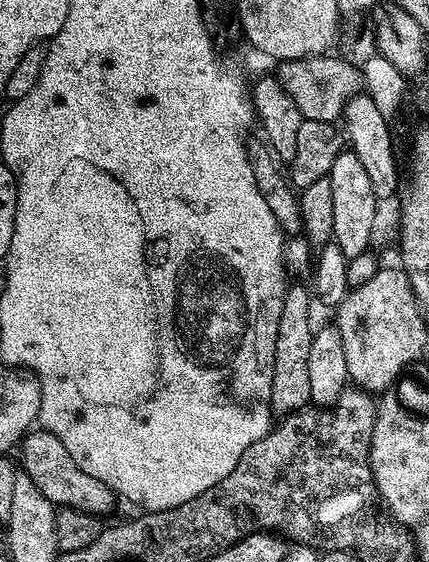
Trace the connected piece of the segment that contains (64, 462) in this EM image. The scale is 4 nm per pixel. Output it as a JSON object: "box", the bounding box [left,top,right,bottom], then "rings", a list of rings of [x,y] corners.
{"box":[19,427,114,515],"rings":[[[43,427],[37,428],[20,441],[19,451],[22,473],[33,481],[34,486],[49,500],[51,505],[61,509],[78,509],[97,515],[105,515],[104,513],[111,511],[112,501],[114,502],[112,489],[106,487],[106,483],[98,483],[94,475],[86,475],[86,471],[82,471],[78,463],[70,459],[70,451],[66,451],[66,447],[58,443],[58,435],[50,435]]]}

